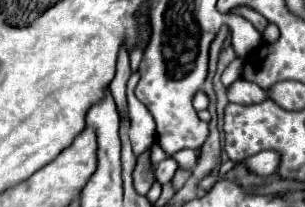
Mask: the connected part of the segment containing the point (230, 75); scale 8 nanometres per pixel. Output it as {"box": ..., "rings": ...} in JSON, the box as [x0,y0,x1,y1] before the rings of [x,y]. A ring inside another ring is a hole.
{"box":[222,59,242,87],"rings":[[[234,59],[234,61],[226,67],[226,71],[222,73],[222,83],[226,83],[226,87],[228,87],[228,85],[234,83],[236,79],[240,79],[240,75],[242,75],[242,59]]]}

